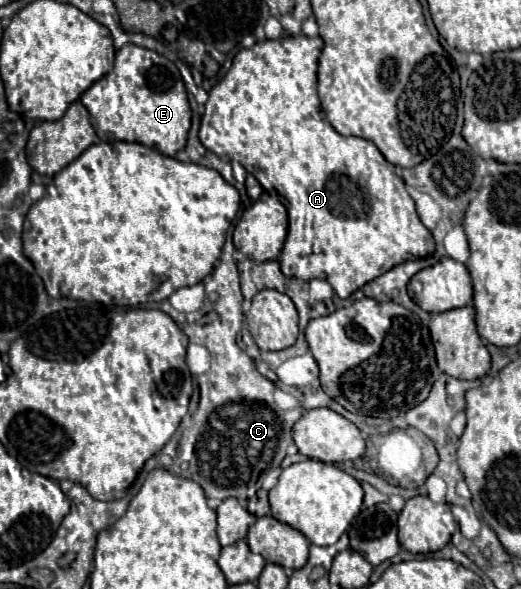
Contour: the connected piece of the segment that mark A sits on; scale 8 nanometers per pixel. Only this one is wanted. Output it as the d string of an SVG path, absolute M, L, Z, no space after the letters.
M282 36L280 40L264 40L264 42L258 42L258 44L254 44L252 48L246 48L246 50L240 50L236 56L234 56L234 60L232 60L232 68L226 72L226 76L222 78L222 82L218 82L208 92L208 102L206 102L206 112L204 112L204 116L202 116L202 124L200 124L200 142L210 150L210 152L214 152L216 156L220 156L220 158L228 158L228 160L236 160L236 162L240 162L252 176L256 176L256 180L262 184L262 188L266 190L266 192L276 192L278 196L282 196L282 200L284 200L284 204L286 204L286 210L288 210L288 218L290 218L290 226L288 226L288 238L286 238L286 242L284 242L284 248L282 248L282 256L280 256L280 268L282 268L282 272L284 272L284 276L290 276L290 272L292 272L292 276L294 278L302 278L302 280L312 280L312 278L322 278L322 280L326 280L326 282L330 282L330 286L334 288L334 292L340 296L340 298L348 298L356 288L362 288L366 282L370 282L370 280L374 280L376 276L380 276L380 274L384 274L386 270L390 270L390 268L394 268L396 264L402 264L402 262L406 262L406 260L418 260L418 258L424 258L424 256L428 256L428 254L432 254L434 252L434 240L432 240L433 231L436 231L436 226L434 226L434 230L428 230L422 222L420 222L420 218L418 218L418 212L416 214L416 202L414 208L414 196L412 196L412 192L420 192L420 190L416 190L414 186L408 186L406 182L404 182L402 178L402 170L404 168L396 166L395 174L394 174L394 166L380 154L380 150L372 144L372 142L368 142L366 138L358 138L358 136L348 136L348 138L344 138L344 136L340 136L340 134L336 134L334 132L334 128L326 122L326 118L324 118L324 112L322 112L322 108L320 108L320 100L318 100L318 94L316 94L316 68L318 68L318 56L320 56L320 50L322 50L322 46L324 46L324 42L322 42L322 38L306 38L306 36Z

